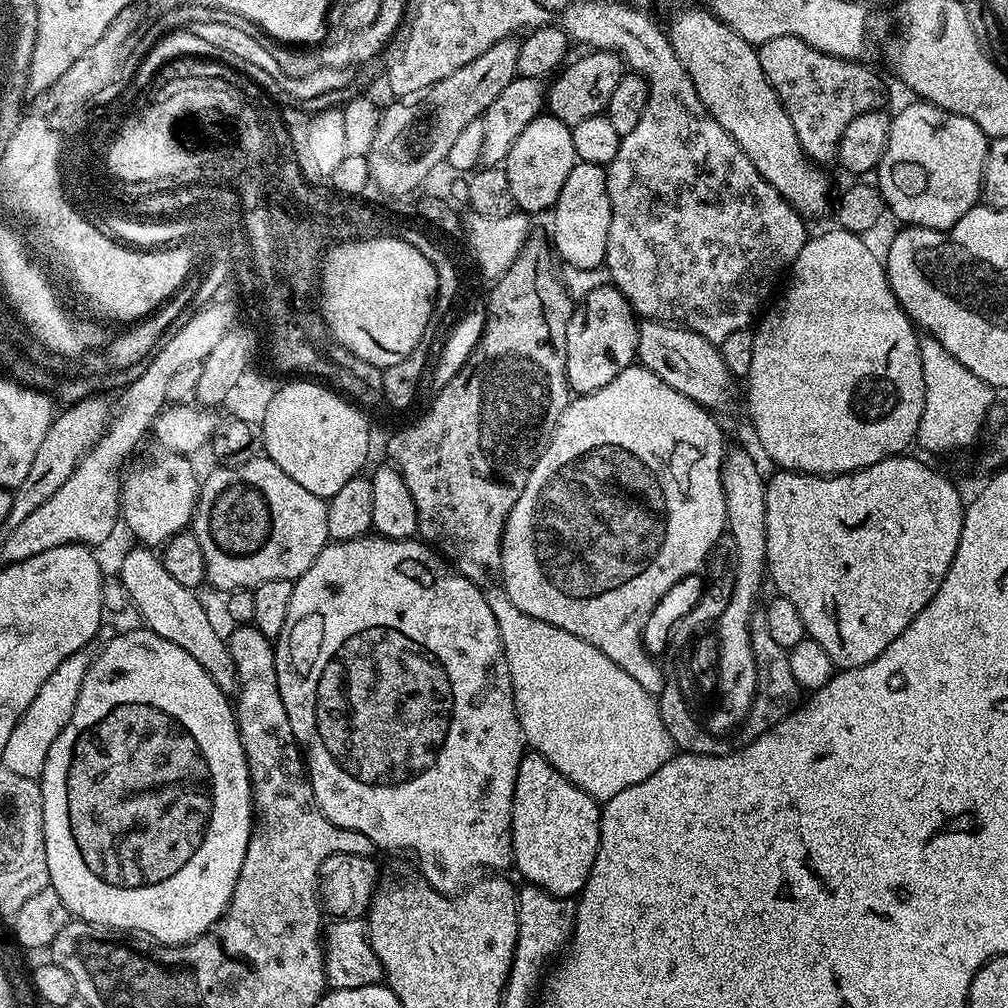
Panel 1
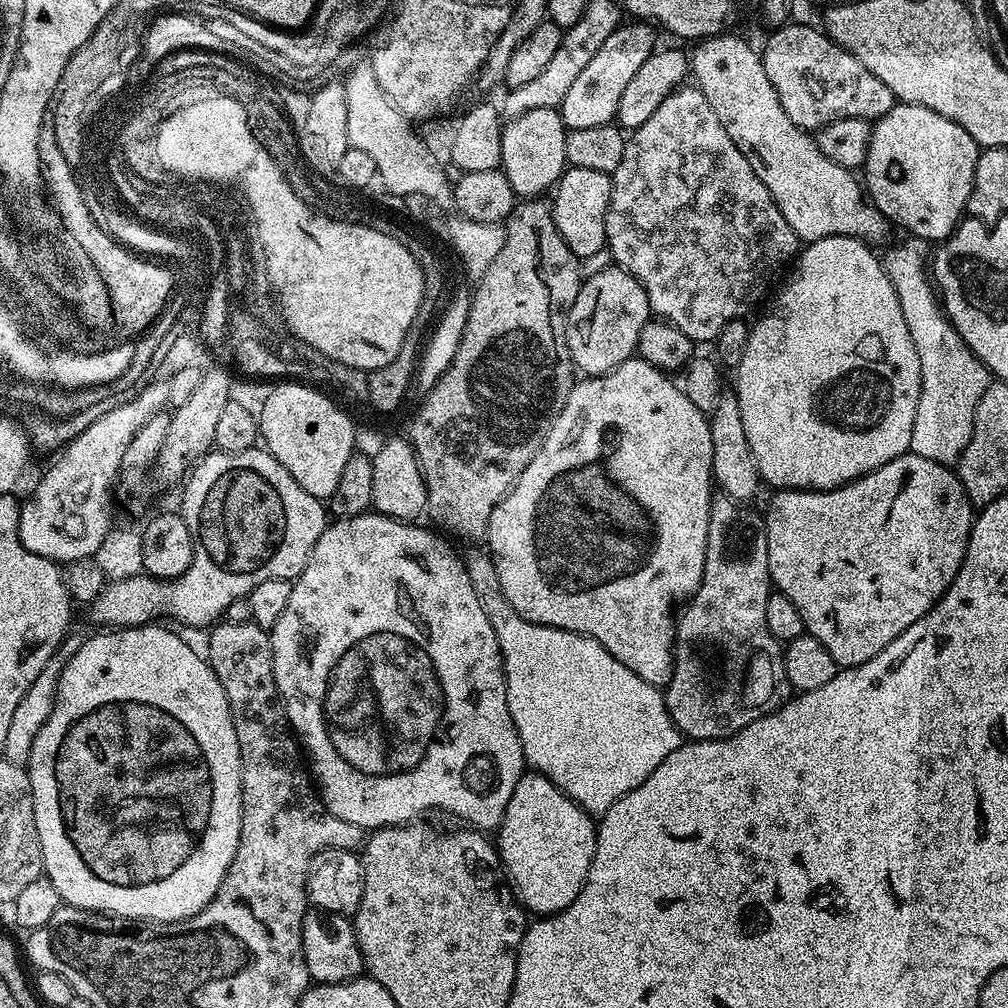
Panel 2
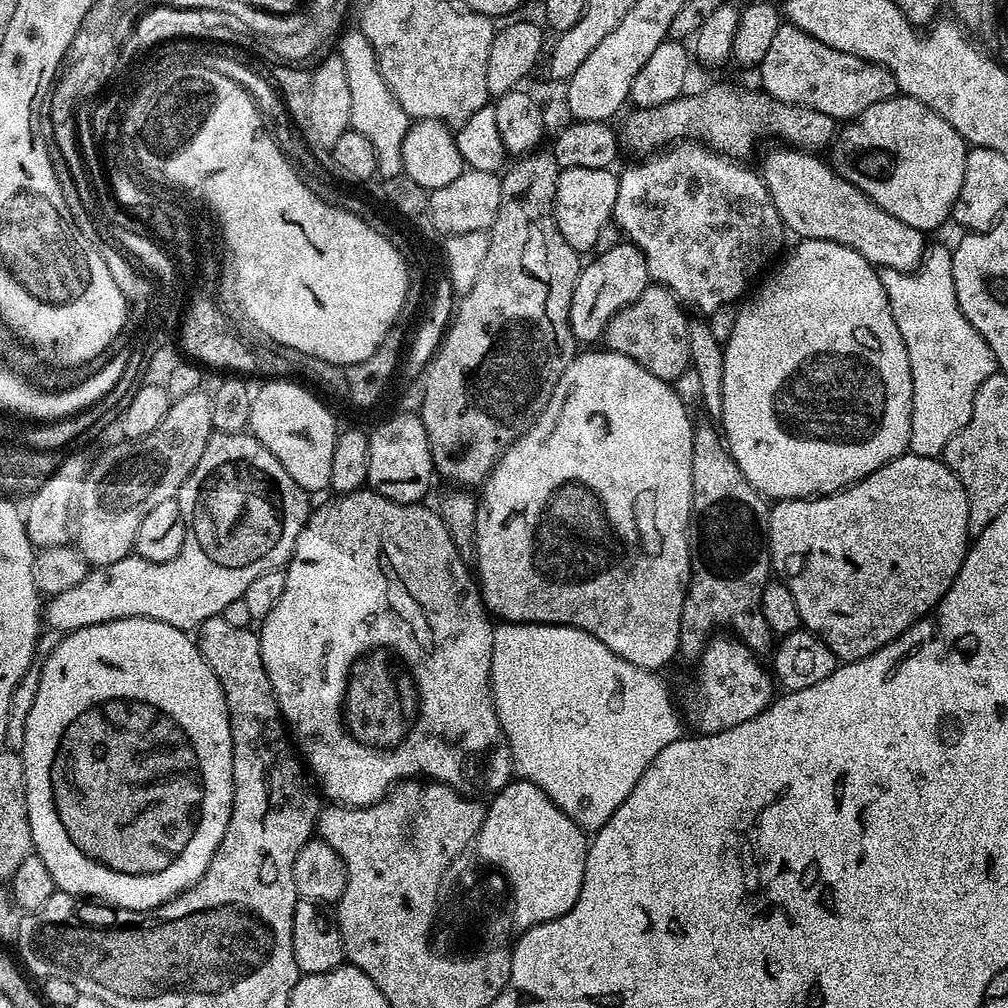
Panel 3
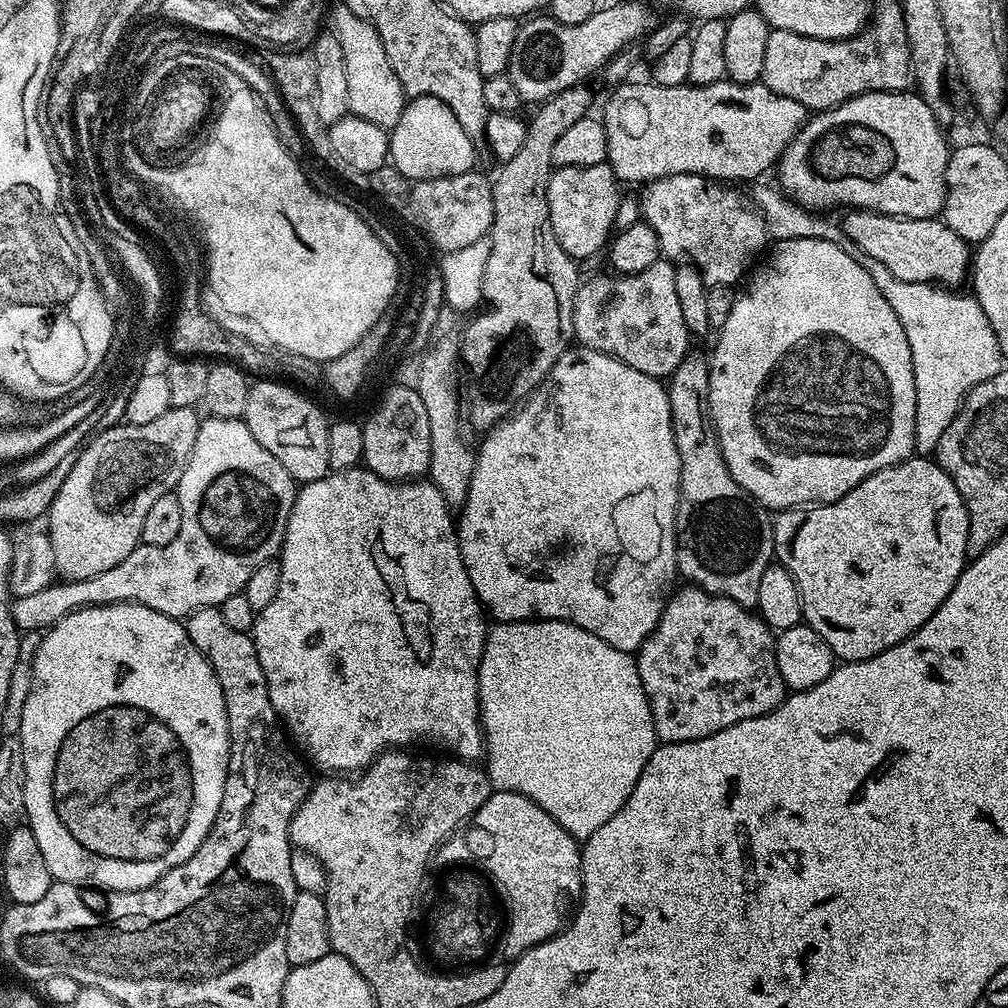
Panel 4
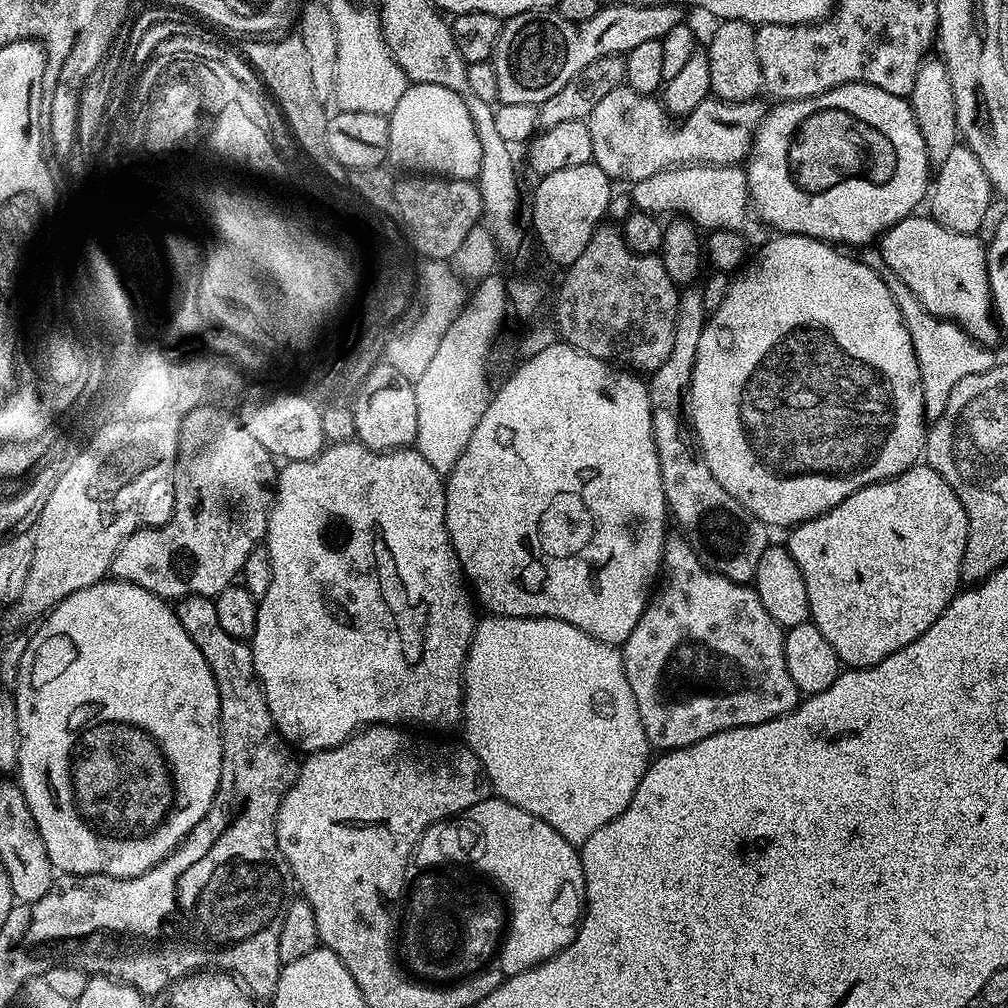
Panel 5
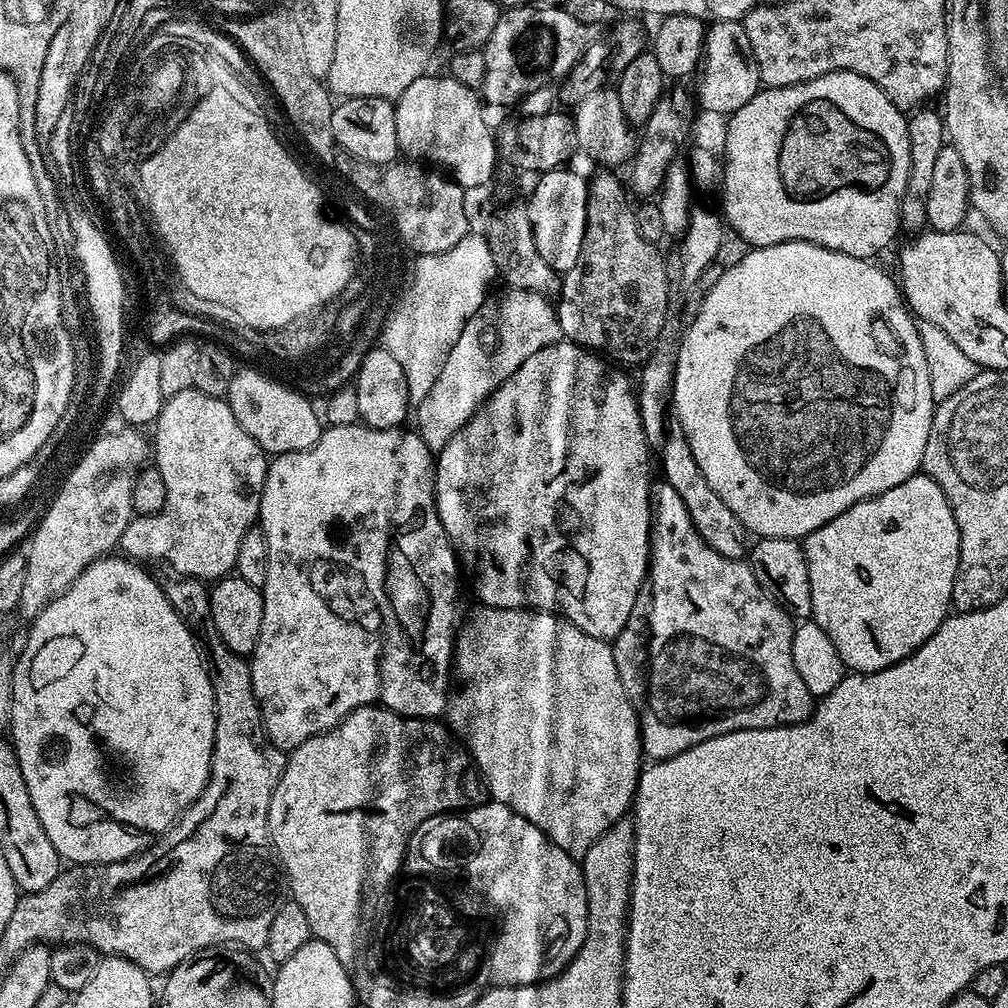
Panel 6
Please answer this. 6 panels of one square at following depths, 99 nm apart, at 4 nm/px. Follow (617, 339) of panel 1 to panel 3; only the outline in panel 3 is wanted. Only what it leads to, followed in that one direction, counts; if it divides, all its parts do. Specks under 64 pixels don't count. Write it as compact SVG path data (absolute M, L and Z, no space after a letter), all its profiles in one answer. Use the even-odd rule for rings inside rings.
M631 242L615 244L606 254L595 254L592 261L580 269L580 277L574 286L574 298L570 302L572 334L584 346L596 346L605 339L605 332L611 320L648 289L650 277L646 258L638 246Z

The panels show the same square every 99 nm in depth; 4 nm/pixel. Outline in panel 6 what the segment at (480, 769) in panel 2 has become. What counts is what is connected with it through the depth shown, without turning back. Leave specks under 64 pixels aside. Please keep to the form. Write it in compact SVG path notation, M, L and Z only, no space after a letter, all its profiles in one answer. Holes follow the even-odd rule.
M363 422L338 426L333 424L325 427L321 431L318 442L306 450L297 452L287 452L281 456L273 455L268 462L268 473L266 482L262 486L262 502L260 503L260 518L258 527L266 538L266 546L270 554L270 562L266 570L266 582L262 589L264 593L264 609L262 610L262 634L258 634L258 646L252 651L250 663L252 665L252 685L256 700L260 704L260 713L264 719L264 733L268 735L268 740L278 746L285 754L294 751L306 738L317 736L323 732L328 732L334 726L338 726L344 718L354 710L358 710L367 704L379 704L382 708L389 708L403 716L419 716L421 720L440 718L445 715L448 701L450 699L450 687L448 688L448 675L451 677L454 672L454 649L456 647L456 633L459 632L462 623L460 616L460 576L462 580L462 569L456 558L456 551L452 548L452 543L448 540L446 530L438 518L436 509L436 466L434 463L434 452L428 448L426 442L422 440L416 430L407 432L407 427L398 428L370 428Z

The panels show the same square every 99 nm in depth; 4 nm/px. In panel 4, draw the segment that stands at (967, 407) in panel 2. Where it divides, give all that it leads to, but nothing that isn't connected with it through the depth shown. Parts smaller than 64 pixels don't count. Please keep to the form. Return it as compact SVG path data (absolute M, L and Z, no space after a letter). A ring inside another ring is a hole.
M756 182L751 185L751 203L762 206L760 215L768 227L768 235L773 241L793 240L794 238L818 238L822 242L834 242L854 262L858 262L874 278L878 294L890 302L890 310L898 314L906 342L910 346L910 358L914 366L914 394L916 395L916 417L914 418L914 449L919 455L928 458L935 453L946 426L954 422L968 391L986 378L1005 371L1006 357L998 346L994 326L986 318L982 306L971 295L959 296L959 291L938 284L922 282L902 282L886 270L883 262L878 262L866 254L851 238L845 235L839 223L826 220L825 215L793 203L781 192L775 183Z

